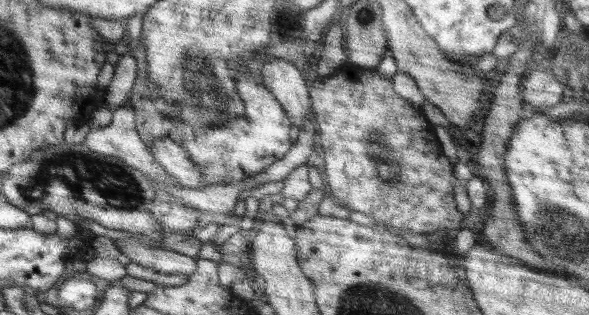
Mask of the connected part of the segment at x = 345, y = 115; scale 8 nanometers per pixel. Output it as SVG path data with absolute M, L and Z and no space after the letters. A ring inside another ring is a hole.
M355 69L353 74L341 72L309 84L309 98L313 117L319 123L325 175L333 190L331 197L338 204L365 213L397 233L432 236L435 231L462 228L465 215L457 210L453 199L453 166L447 159L444 145L439 145L434 126L420 108L395 93L391 79L386 79L376 69Z

